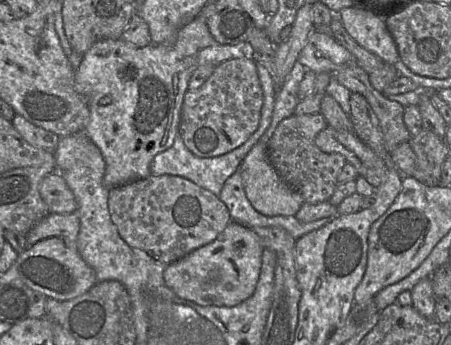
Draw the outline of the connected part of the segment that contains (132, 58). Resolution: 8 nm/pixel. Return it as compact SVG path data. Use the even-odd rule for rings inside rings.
M203 16L183 26L172 45L150 43L137 47L119 39L102 39L82 55L75 70L74 90L85 98L89 108L89 121L85 134L99 148L105 160L104 185L111 189L131 181L151 176L153 158L169 149L178 135L181 109L192 73L206 64L218 65L226 60L249 55L247 42L235 45L218 43L210 34Z

